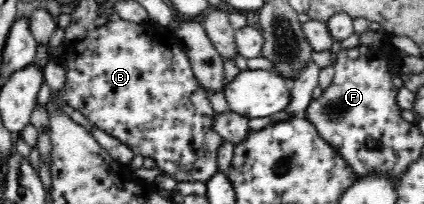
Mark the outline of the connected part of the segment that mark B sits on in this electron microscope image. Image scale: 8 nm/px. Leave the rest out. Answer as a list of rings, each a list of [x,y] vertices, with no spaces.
[[[118,17],[89,31],[81,40],[65,41],[65,46],[60,65],[66,71],[66,84],[62,91],[57,91],[58,100],[66,100],[65,104],[79,110],[95,127],[127,144],[134,153],[155,159],[162,174],[172,176],[175,182],[205,182],[218,172],[217,149],[223,138],[212,129],[216,112],[207,101],[206,88],[197,82],[183,52],[181,60],[177,60],[167,44],[159,42],[151,30],[147,32],[139,23]]]

